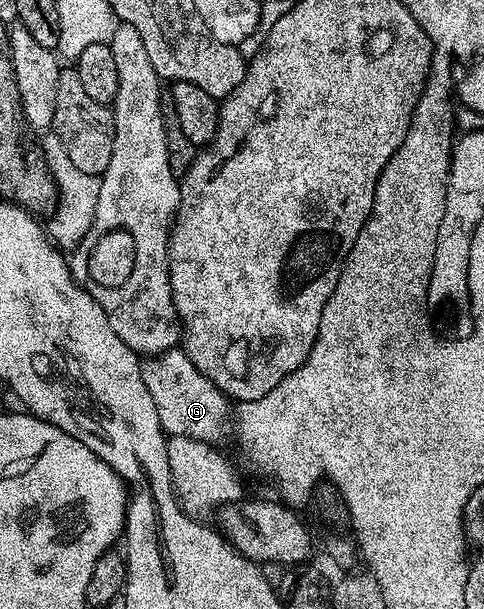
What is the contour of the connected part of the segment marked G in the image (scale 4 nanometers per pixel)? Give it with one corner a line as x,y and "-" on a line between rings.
179,347
171,348
158,356
145,359
142,364
142,378
150,398
154,398
154,410
158,410
158,422
168,436
181,436
191,440
201,440
213,446
230,432
229,397
224,395
194,362

